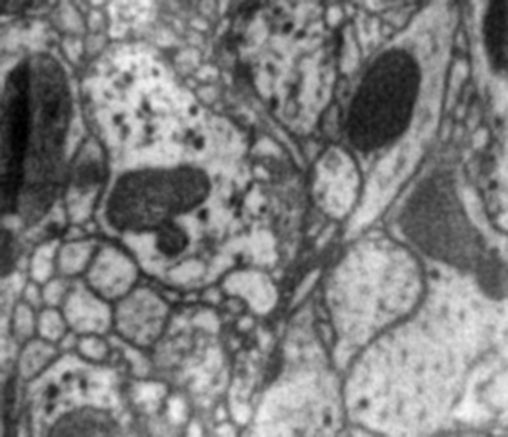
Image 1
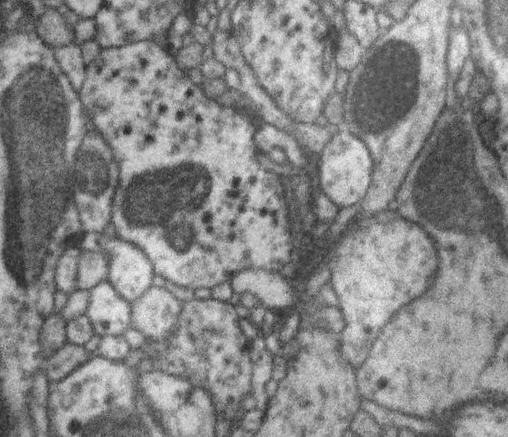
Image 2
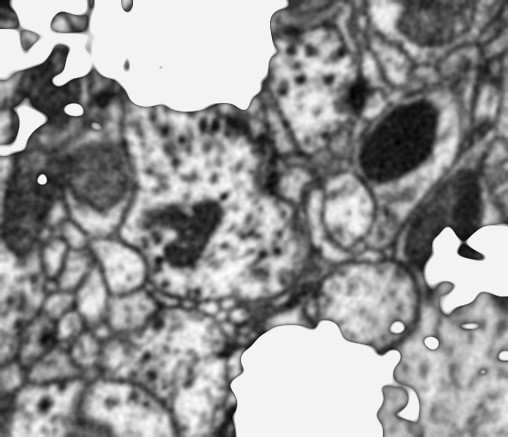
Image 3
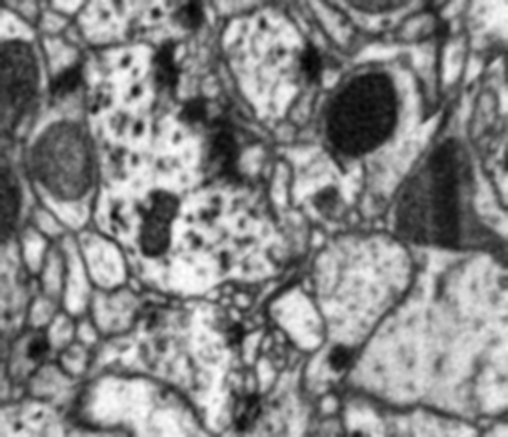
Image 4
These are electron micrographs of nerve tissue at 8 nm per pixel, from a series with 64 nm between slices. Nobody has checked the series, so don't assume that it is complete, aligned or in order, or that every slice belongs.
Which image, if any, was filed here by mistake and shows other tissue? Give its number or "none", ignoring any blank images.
none

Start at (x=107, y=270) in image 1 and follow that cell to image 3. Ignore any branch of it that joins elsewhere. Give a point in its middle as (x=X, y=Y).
(x=124, y=269)

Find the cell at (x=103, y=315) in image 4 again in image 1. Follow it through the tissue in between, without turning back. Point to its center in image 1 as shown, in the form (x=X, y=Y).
(x=141, y=316)

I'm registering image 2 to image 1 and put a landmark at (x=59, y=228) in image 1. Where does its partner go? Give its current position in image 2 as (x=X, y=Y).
(x=81, y=236)

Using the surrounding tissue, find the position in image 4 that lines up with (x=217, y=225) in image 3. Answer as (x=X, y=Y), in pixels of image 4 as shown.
(x=176, y=214)

